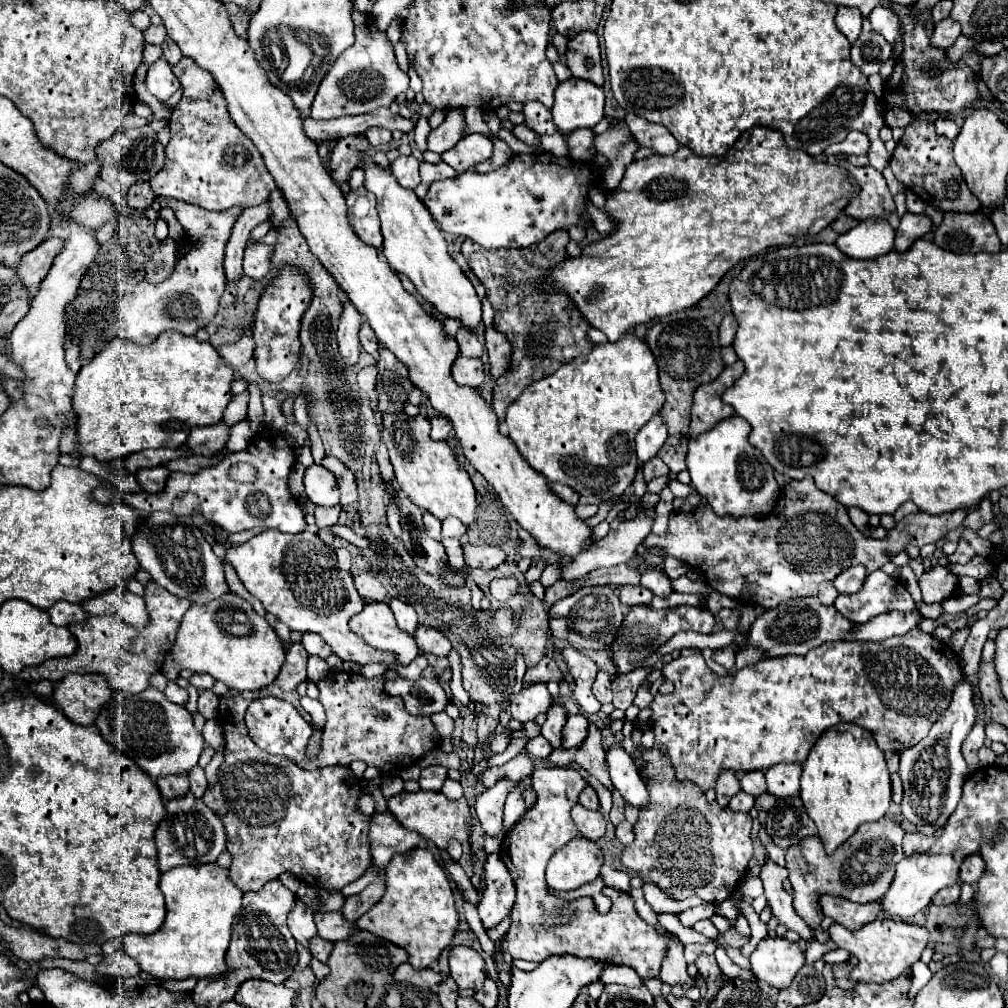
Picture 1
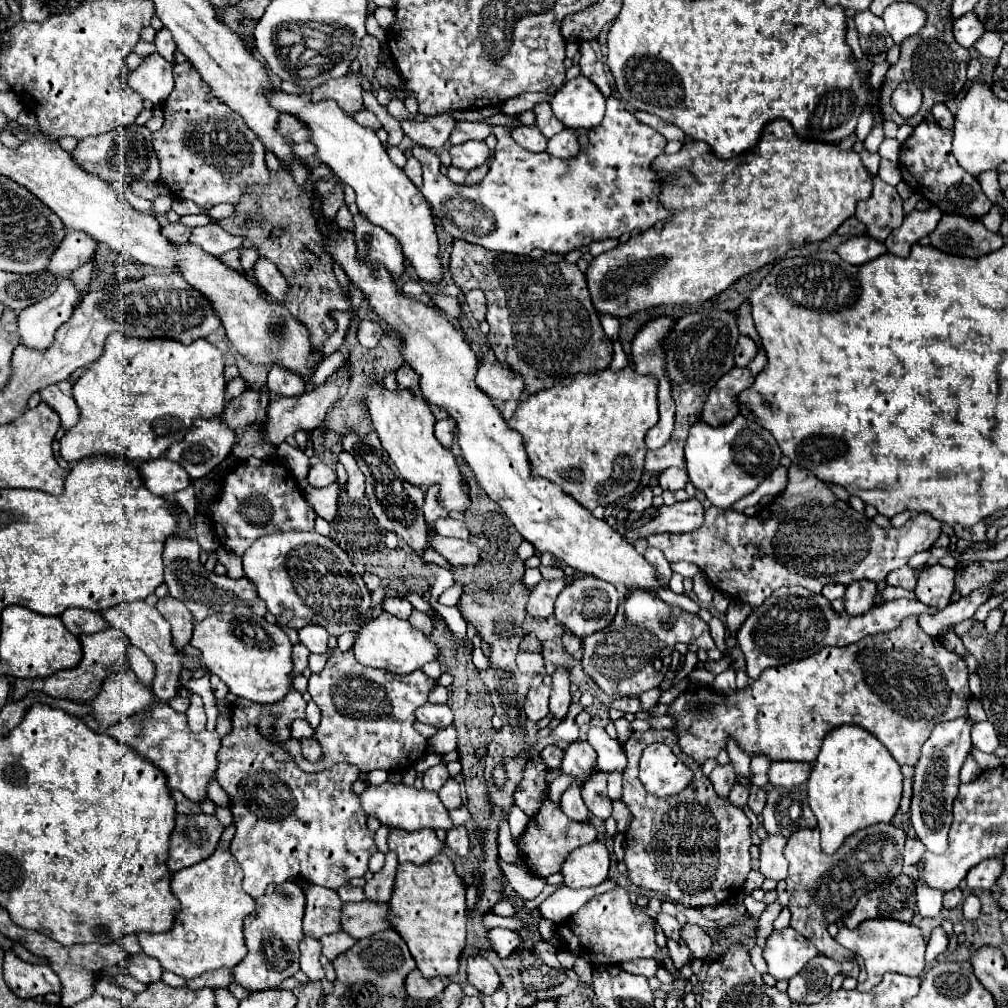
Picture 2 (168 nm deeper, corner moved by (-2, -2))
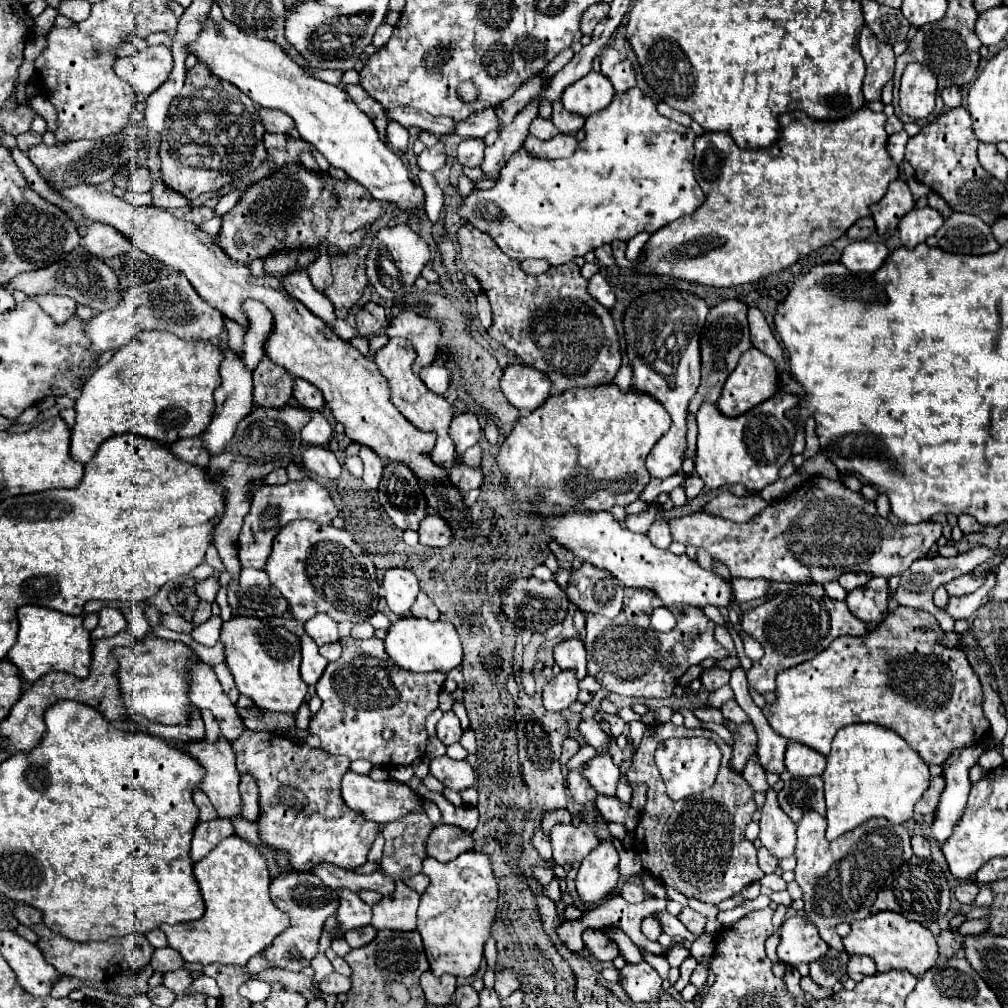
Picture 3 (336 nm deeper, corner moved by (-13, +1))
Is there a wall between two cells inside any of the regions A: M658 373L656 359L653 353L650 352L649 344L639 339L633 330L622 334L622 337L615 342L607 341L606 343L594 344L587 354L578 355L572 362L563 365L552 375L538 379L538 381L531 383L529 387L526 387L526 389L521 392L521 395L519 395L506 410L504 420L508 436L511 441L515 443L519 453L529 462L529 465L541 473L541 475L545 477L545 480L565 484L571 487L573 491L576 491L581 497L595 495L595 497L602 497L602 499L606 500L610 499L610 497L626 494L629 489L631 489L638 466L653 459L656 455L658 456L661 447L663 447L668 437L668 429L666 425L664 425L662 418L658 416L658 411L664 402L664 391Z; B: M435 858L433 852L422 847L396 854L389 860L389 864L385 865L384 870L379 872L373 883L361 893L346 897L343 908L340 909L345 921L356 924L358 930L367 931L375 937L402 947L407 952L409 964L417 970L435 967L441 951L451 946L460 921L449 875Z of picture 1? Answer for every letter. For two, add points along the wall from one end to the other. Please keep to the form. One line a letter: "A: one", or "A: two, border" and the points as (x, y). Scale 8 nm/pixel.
A: two, border (657, 416), (654, 415), (635, 434), (635, 453), (640, 464)
B: two, border (383, 871), (385, 886), (382, 895), (356, 923)

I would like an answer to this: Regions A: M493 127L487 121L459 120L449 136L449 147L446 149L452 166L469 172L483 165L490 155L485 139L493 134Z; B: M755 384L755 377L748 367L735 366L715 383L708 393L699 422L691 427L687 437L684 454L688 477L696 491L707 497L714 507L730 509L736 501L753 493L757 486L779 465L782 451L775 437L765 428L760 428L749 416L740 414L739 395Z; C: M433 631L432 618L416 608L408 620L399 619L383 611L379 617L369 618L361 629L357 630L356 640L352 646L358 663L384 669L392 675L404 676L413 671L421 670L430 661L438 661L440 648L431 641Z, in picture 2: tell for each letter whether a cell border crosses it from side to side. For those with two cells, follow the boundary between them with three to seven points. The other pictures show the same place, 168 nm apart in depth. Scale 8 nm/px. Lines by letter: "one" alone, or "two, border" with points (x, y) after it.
A: two, border (484, 140), (469, 139), (449, 145)
B: two, border (739, 414), (729, 422), (716, 426), (707, 425), (700, 420)
C: two, border (408, 619), (413, 626), (429, 636)

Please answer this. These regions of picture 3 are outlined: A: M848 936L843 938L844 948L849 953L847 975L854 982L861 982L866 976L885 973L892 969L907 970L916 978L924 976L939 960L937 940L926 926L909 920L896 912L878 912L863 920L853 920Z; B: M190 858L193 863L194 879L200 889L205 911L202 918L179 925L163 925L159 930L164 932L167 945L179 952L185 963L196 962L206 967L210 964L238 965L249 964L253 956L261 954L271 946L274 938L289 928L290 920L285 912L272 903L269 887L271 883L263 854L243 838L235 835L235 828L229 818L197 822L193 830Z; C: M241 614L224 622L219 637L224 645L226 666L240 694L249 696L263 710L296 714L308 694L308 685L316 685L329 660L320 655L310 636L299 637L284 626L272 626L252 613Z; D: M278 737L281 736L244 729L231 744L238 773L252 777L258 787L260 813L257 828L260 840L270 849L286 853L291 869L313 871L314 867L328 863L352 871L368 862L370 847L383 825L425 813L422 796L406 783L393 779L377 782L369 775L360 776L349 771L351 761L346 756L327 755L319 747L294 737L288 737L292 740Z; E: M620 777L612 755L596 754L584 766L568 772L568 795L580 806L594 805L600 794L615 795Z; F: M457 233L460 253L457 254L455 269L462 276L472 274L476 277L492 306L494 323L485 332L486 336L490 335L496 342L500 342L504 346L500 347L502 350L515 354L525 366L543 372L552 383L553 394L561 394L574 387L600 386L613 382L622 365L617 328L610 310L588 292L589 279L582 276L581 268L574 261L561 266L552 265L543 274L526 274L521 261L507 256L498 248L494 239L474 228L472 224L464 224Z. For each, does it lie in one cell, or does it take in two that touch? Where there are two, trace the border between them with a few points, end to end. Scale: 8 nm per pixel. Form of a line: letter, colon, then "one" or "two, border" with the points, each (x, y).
A: two, border (850, 954), (852, 952), (868, 956), (873, 961), (877, 972)
B: two, border (234, 835), (232, 834), (222, 839), (204, 857), (193, 863)
C: two, border (300, 637), (300, 674), (307, 685)
D: two, border (348, 770), (341, 778), (341, 797), (358, 814), (381, 826)
E: two, border (584, 766), (580, 770), (580, 774), (598, 794)
F: one

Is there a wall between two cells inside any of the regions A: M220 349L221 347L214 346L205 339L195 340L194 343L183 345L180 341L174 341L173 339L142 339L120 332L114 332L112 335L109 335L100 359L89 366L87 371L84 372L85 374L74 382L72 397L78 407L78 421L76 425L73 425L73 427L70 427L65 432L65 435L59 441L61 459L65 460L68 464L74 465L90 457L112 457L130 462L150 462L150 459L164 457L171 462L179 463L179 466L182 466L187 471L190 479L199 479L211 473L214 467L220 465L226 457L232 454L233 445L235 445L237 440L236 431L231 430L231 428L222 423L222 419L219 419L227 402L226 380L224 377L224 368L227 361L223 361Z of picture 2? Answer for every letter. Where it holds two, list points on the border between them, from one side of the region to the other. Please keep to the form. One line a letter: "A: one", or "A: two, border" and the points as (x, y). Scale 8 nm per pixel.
A: two, border (218, 416), (198, 418), (186, 431), (183, 438), (173, 442), (162, 456)

